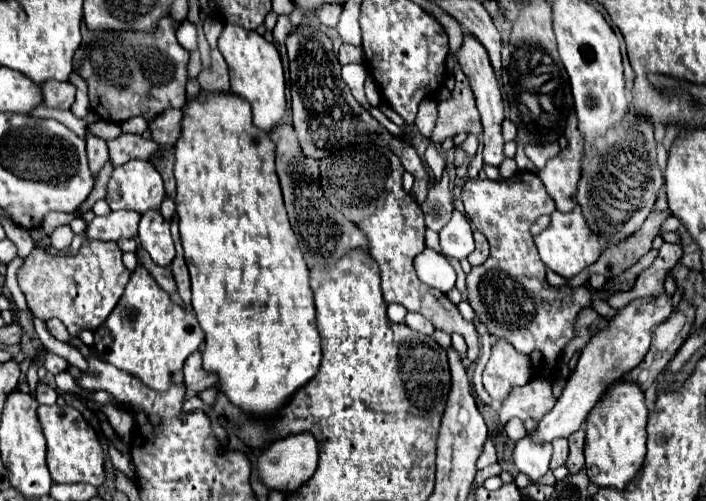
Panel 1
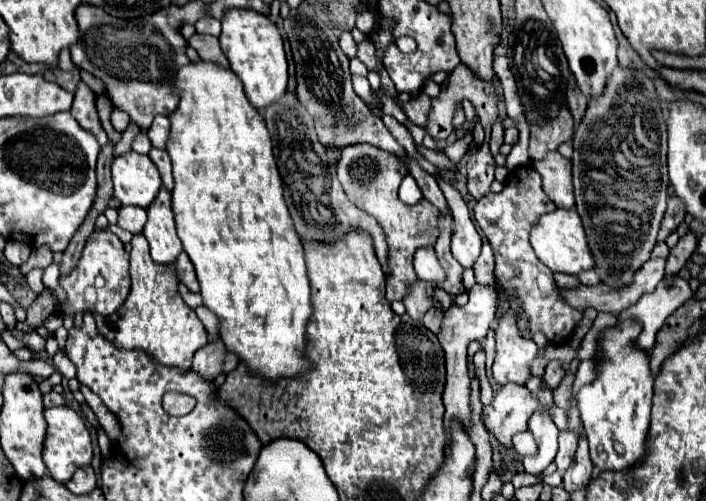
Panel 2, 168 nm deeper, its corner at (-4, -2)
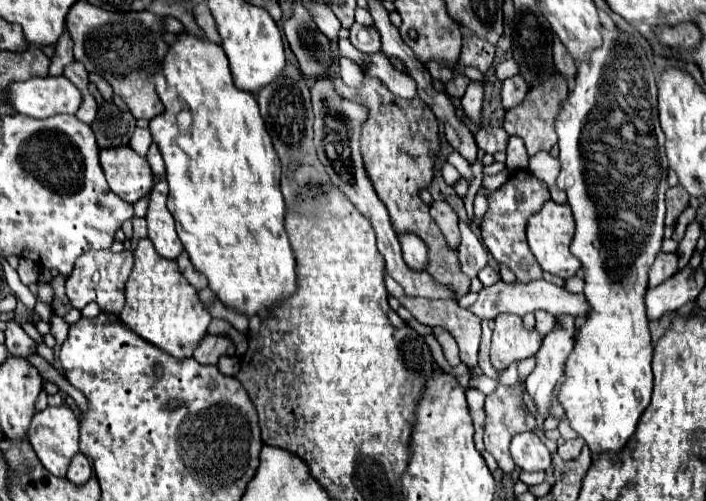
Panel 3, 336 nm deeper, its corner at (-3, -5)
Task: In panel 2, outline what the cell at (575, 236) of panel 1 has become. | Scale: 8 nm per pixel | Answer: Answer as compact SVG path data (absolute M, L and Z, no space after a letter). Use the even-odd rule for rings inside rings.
M557 208L549 214L543 214L539 222L531 230L531 246L537 254L537 258L551 268L553 272L563 272L563 274L579 274L583 270L593 268L593 258L589 254L589 246L585 240L585 232L581 226L581 218L575 208L563 210Z

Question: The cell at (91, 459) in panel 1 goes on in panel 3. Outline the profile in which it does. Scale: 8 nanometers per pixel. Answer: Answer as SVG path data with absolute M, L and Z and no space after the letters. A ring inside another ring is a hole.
M66 405L60 407L46 407L44 411L38 411L32 419L32 425L28 429L28 439L32 449L36 451L40 463L56 477L66 477L68 465L74 455L78 455L78 443L80 443L80 423L74 415L74 411Z

